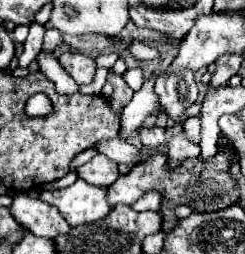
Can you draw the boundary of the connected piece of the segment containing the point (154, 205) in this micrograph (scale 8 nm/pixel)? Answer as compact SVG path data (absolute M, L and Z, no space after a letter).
M149 192L147 196L141 196L131 208L133 210L155 210L155 212L159 212L159 204L161 204L161 196L155 192Z

